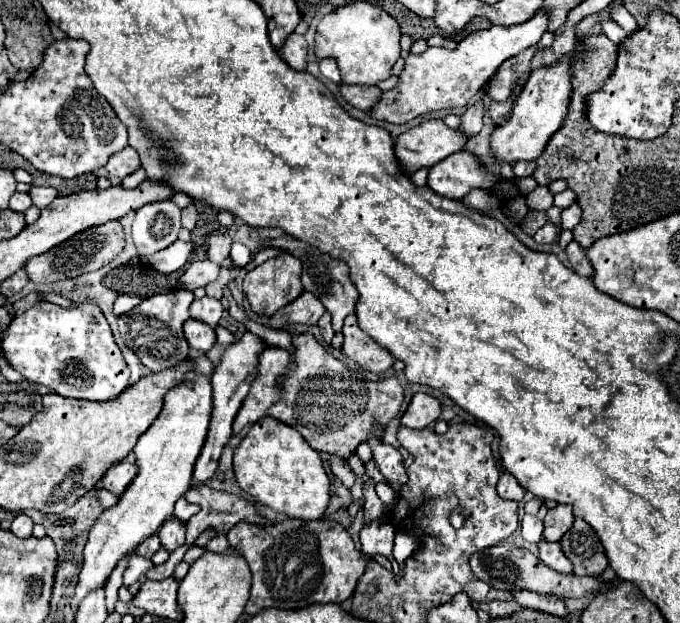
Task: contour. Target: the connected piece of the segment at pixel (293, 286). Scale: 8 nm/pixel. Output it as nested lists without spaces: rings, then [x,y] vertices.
[[[288,253],[268,259],[262,265],[258,265],[256,269],[248,271],[244,277],[244,295],[246,295],[253,312],[271,317],[278,309],[292,303],[304,291],[304,287],[300,283],[300,273],[302,273],[302,263]]]

